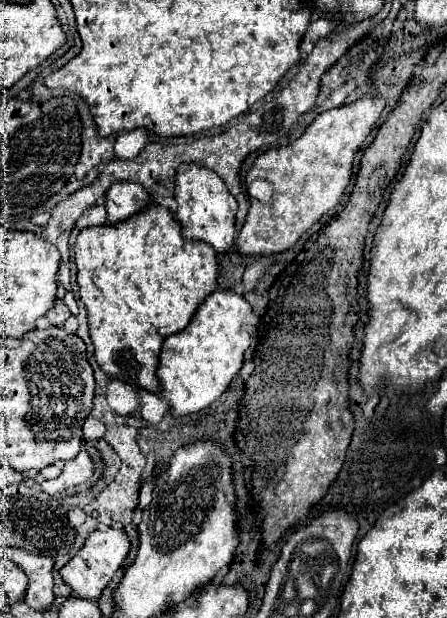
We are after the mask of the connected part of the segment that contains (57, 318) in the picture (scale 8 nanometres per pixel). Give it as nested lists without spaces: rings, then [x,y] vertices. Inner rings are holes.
[[[56,299],[54,309],[46,317],[48,317],[50,325],[64,325],[64,321],[70,317],[70,309],[64,305],[62,299]]]

